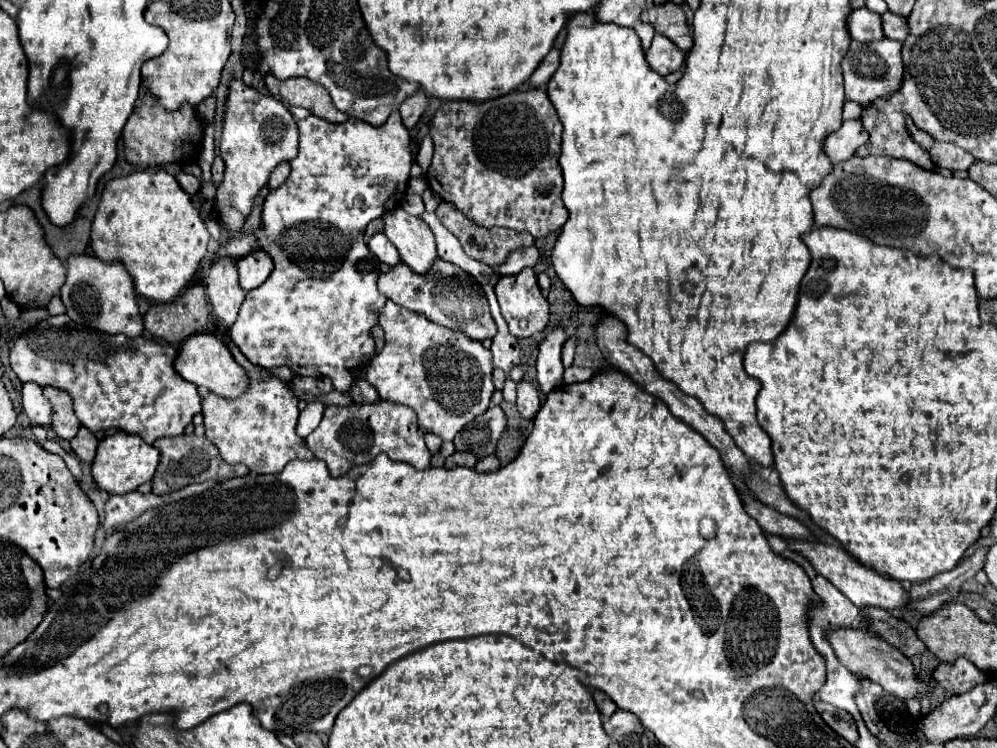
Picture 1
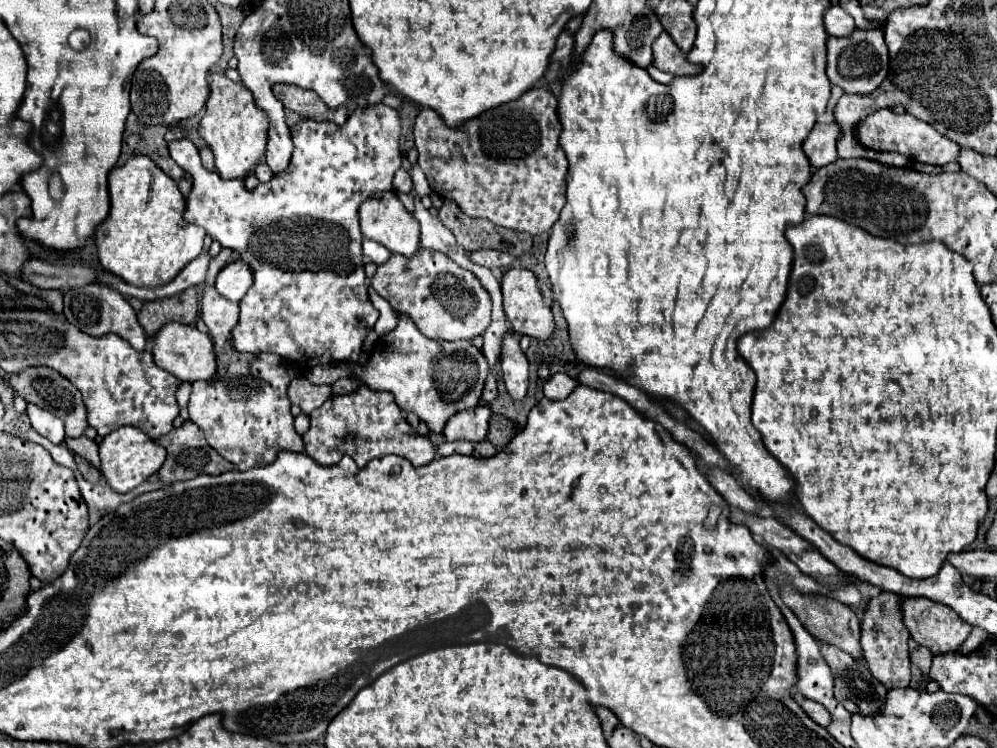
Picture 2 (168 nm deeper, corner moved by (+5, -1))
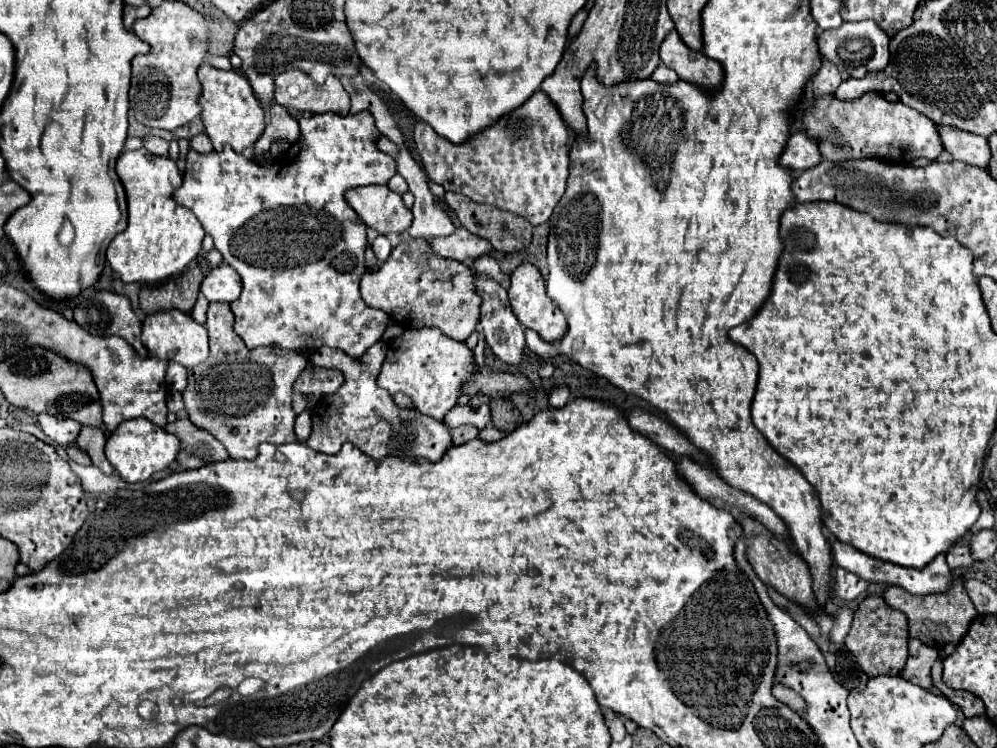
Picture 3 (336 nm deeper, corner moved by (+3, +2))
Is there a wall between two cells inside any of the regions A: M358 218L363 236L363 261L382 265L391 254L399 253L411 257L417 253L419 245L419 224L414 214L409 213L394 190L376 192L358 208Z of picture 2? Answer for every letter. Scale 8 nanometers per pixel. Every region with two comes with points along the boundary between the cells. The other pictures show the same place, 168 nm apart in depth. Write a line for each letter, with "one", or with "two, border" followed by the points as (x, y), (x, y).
A: two, border (363, 238), (376, 240), (383, 244), (391, 253)

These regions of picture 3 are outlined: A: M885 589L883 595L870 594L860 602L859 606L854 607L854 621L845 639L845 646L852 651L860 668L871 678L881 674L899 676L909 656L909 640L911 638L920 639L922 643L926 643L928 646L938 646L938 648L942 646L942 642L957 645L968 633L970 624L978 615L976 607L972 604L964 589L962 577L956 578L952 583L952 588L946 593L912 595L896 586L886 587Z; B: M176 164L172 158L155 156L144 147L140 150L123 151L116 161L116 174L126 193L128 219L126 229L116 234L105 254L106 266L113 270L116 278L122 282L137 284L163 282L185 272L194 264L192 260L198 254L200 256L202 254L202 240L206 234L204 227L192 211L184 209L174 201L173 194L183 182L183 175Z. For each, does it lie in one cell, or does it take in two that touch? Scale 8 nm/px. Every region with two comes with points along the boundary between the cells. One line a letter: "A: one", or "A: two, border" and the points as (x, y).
A: two, border (883, 595), (883, 599), (891, 607), (899, 609), (907, 617), (907, 631), (911, 637)
B: one

